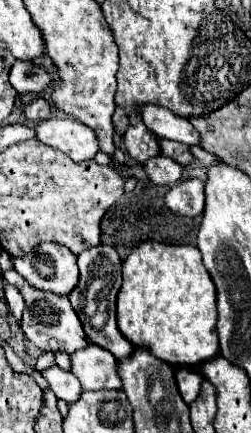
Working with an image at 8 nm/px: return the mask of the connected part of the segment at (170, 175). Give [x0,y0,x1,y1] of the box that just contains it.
[143,155,183,185]

